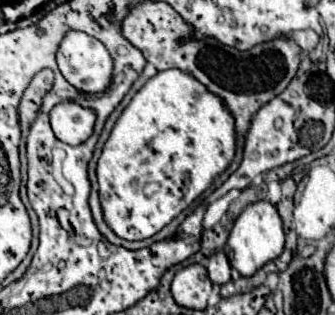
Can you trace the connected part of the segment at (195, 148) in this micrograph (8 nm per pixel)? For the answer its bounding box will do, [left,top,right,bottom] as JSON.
[96,69,234,241]

